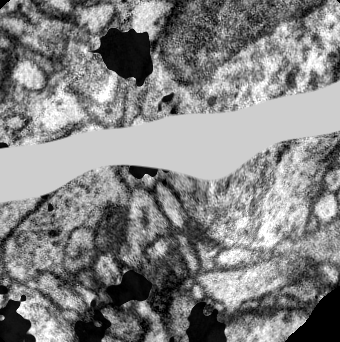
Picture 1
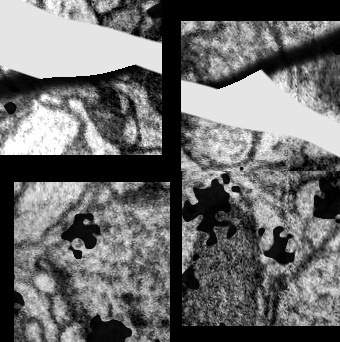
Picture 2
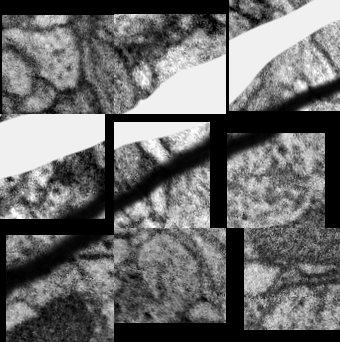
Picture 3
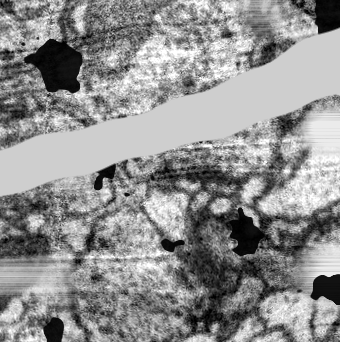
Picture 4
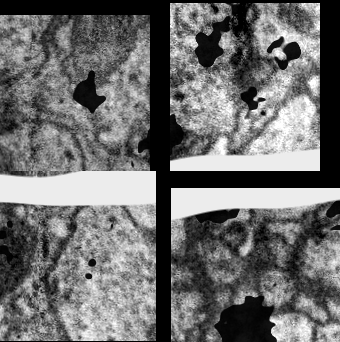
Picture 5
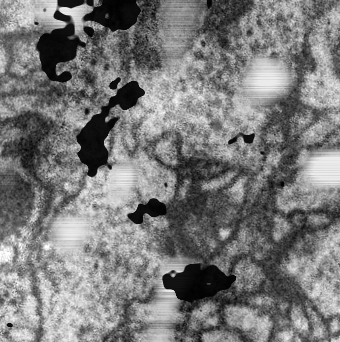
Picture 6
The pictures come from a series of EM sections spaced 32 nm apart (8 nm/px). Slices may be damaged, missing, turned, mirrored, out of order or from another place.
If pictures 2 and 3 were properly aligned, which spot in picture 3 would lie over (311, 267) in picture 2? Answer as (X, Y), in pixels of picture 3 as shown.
(266, 324)

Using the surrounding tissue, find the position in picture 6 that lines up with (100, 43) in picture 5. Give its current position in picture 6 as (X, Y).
(161, 35)

